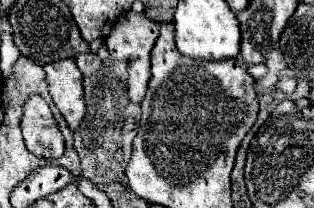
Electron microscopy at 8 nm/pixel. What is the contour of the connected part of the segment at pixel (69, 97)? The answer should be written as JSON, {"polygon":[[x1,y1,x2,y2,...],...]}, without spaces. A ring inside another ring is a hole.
{"polygon":[[73,58,55,60,45,64,49,94,65,116,71,130,77,130,81,118,85,116,85,98,83,98,83,76]]}

